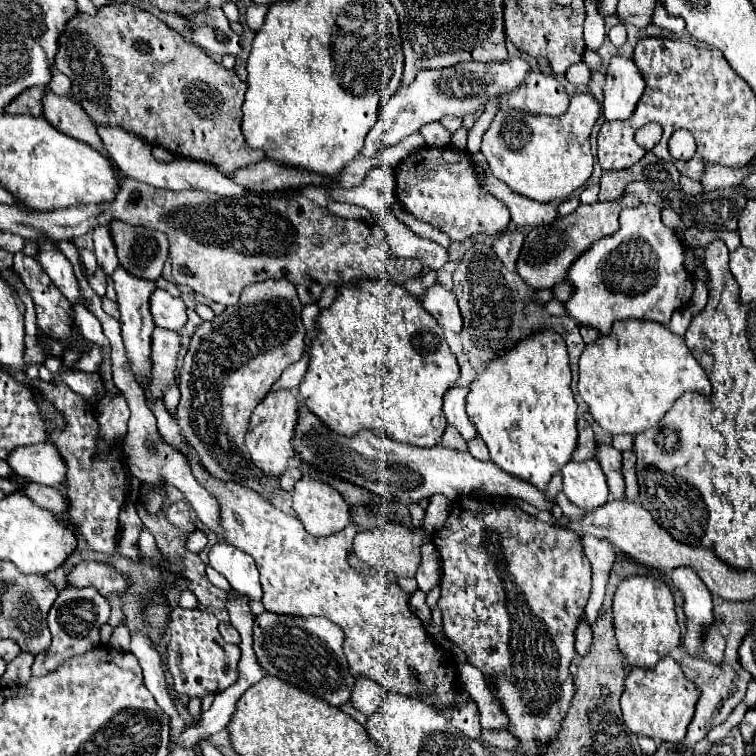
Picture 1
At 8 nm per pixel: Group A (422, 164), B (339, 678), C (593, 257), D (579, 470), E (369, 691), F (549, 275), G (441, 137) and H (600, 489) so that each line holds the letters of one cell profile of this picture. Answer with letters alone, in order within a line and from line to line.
A
B
C
D H
E
F
G

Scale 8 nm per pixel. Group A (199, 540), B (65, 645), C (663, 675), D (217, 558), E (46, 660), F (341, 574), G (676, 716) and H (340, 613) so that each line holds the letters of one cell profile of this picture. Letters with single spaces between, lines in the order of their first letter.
A
B E
C G
D
F H

